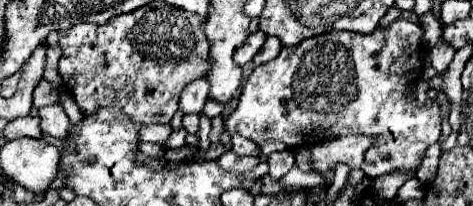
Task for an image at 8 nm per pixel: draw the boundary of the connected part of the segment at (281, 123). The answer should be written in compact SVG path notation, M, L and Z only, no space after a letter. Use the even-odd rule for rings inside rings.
M395 19L389 27L379 25L373 35L331 31L327 35L317 35L301 41L293 47L283 47L277 59L259 65L249 75L237 109L225 119L225 131L229 135L241 133L243 137L263 143L263 141L283 141L289 149L303 147L303 135L315 139L329 139L349 133L377 135L377 143L367 151L365 165L361 167L367 177L375 179L393 171L417 171L429 145L439 141L441 135L441 115L437 101L427 99L425 107L419 109L415 99L407 99L405 91L421 75L421 53L425 45L421 41L421 25L407 19ZM351 59L355 65L355 77L351 81Z

